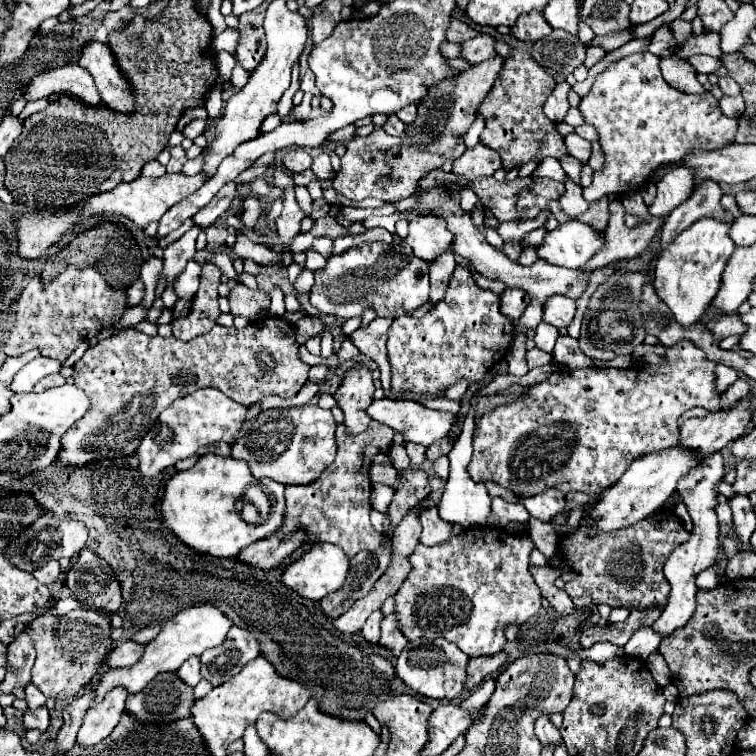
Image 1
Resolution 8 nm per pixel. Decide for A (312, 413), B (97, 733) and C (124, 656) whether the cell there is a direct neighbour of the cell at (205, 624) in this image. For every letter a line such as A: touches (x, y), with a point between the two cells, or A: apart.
A: apart
B: touches (111, 690)
C: touches (134, 663)

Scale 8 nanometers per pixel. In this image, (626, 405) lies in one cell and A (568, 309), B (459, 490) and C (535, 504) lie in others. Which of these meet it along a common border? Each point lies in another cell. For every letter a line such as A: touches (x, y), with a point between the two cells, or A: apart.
A: apart
B: touches (471, 459)
C: touches (543, 490)

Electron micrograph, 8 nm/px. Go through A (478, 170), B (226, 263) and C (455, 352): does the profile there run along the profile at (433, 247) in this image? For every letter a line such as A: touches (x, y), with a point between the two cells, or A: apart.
A: apart
B: apart
C: apart

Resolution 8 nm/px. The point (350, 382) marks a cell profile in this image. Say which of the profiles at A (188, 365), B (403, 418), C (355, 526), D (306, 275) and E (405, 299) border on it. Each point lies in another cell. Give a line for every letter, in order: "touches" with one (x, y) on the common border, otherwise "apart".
A: apart
B: touches (367, 410)
C: touches (355, 434)
D: apart
E: apart

